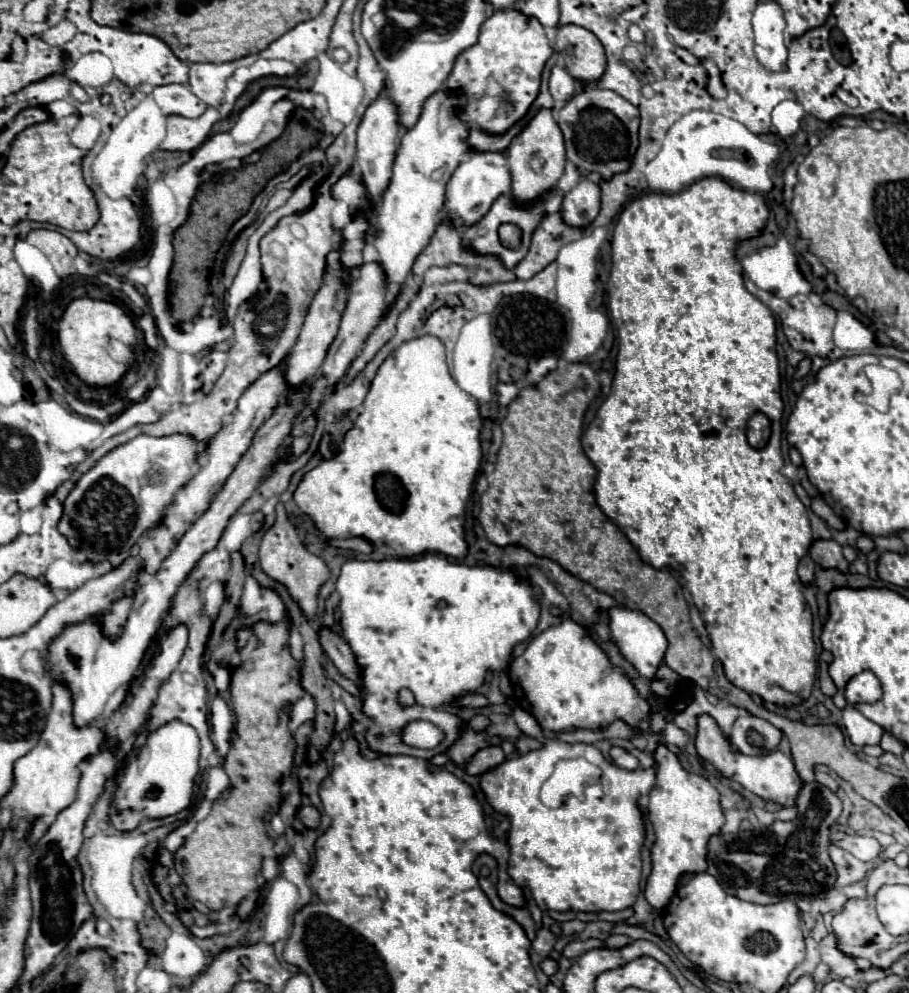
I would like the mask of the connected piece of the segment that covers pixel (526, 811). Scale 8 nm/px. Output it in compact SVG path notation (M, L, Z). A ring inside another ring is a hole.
M514 709L512 717L516 719L516 725L524 729L524 733L538 735L542 749L530 751L522 757L504 761L502 765L494 767L492 771L484 773L480 779L480 789L486 795L488 803L498 813L508 813L510 817L510 829L507 843L510 849L507 872L514 883L520 887L530 889L532 898L542 911L622 911L636 903L636 897L640 893L640 877L642 877L642 859L640 849L646 839L646 825L644 815L640 809L636 809L636 797L646 795L654 785L654 769L638 769L638 771L626 771L618 769L610 761L602 757L602 753L594 745L586 743L564 743L556 737L546 737L534 717L526 713L524 709ZM586 757L590 763L598 765L602 769L602 779L596 785L590 785L586 789L586 799L580 801L576 797L570 797L562 805L562 809L550 809L546 807L538 791L554 769L554 763L560 759L576 759Z

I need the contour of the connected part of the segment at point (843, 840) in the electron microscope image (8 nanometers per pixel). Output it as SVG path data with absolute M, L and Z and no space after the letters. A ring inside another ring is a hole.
M836 833L836 839L838 839L840 847L848 849L854 857L858 857L862 861L874 861L874 859L878 859L878 855L882 851L882 845L874 837Z

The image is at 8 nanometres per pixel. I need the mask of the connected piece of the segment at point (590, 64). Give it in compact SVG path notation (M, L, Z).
M578 25L556 27L556 49L564 57L566 69L572 77L594 83L604 73L604 47L592 31Z

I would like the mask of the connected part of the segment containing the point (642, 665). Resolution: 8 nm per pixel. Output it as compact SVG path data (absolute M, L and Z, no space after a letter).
M614 607L614 609L610 609L610 631L612 631L612 637L614 637L616 645L620 647L622 655L640 671L640 675L646 679L654 677L656 667L662 663L664 651L668 647L662 629L640 611Z

